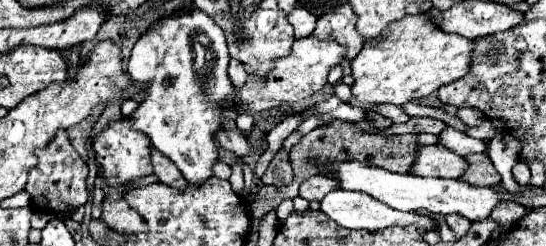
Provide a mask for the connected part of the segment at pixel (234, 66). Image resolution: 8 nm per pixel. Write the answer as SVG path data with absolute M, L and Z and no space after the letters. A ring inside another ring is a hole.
M230 59L230 65L228 65L228 75L230 75L230 79L232 79L232 83L234 83L236 87L244 85L244 81L248 79L248 73L246 73L244 65L240 65L240 61L236 61L236 59Z

